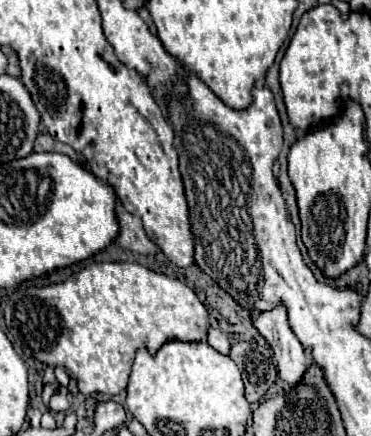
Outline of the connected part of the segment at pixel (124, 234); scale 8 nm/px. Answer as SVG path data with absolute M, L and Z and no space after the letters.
M120 202L116 204L116 210L118 210L118 220L120 220L120 234L116 238L116 242L126 248L126 250L132 250L132 252L138 252L138 254L156 254L158 252L158 246L146 236L144 228L142 228L142 220L132 216L130 212L126 212Z

